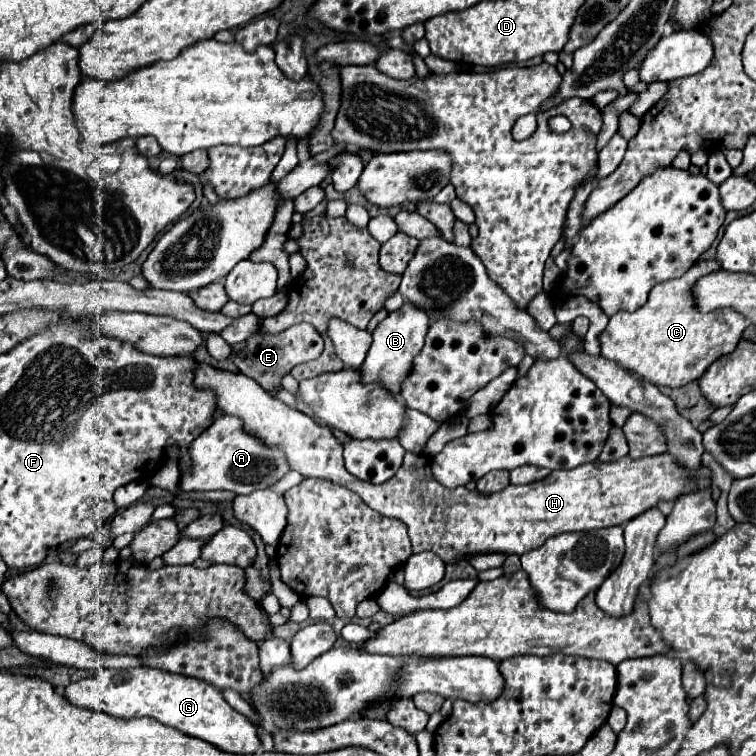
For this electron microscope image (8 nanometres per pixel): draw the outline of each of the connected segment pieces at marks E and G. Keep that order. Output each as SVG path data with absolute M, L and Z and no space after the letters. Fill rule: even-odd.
M299 323L299 325L293 325L285 331L281 331L279 335L263 335L257 329L255 333L251 333L247 337L245 347L233 355L233 363L239 369L239 373L255 379L265 391L275 393L281 389L281 379L287 373L291 373L291 369L295 365L317 359L321 355L321 351L323 351L323 339L315 331L315 327L309 323Z
M99 669L95 675L85 677L77 683L67 685L65 699L81 709L91 709L103 715L113 715L117 719L135 719L135 717L153 717L159 723L173 727L185 735L203 739L213 747L227 753L255 753L261 745L257 727L249 717L237 713L223 699L221 691L205 681L193 677L153 669Z

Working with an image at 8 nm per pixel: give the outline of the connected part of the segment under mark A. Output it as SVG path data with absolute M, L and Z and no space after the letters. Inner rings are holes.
M223 415L215 419L211 427L207 427L197 441L191 443L189 455L191 455L191 473L181 475L181 487L183 491L215 491L215 489L227 489L235 491L237 495L249 495L255 489L267 489L275 485L279 479L283 479L289 471L287 457L277 449L265 445L255 435L247 433L243 427L243 421L233 415Z

